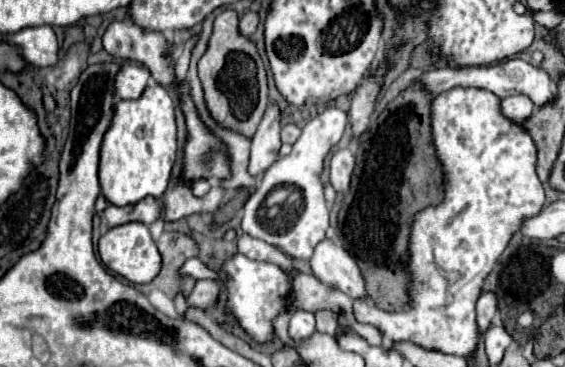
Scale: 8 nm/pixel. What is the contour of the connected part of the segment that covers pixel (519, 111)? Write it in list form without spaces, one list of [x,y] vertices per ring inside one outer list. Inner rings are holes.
[[[525,95],[505,97],[505,99],[501,99],[501,113],[511,121],[521,123],[523,119],[527,119],[533,113],[533,101],[529,101],[529,97],[525,97]]]

